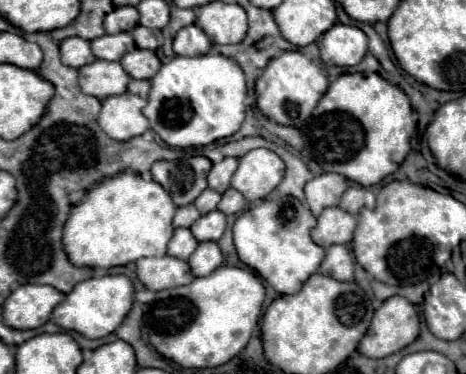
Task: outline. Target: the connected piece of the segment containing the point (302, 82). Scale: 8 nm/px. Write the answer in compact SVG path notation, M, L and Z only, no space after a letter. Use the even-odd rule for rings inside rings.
M284 51L282 55L274 57L262 75L256 79L256 107L272 121L280 125L302 127L304 121L310 117L312 109L328 89L326 71L320 65L314 65L308 57L300 51Z

